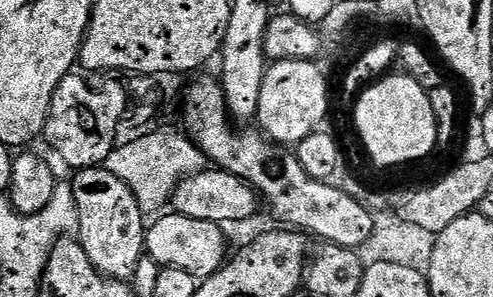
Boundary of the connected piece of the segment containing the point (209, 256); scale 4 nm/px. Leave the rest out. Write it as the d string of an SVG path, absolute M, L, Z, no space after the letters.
M166 213L155 217L149 223L146 232L146 254L157 260L163 268L183 270L199 280L208 279L221 270L228 258L225 234L227 231L208 220L192 220L192 216Z

